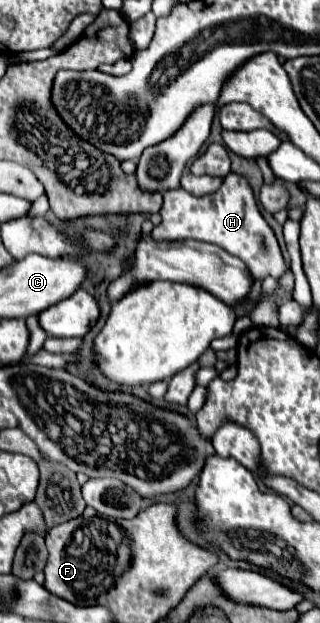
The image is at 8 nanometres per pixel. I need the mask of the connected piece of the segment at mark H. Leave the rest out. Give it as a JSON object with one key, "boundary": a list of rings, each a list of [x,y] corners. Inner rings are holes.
{"boundary":[[[233,172],[223,180],[223,186],[217,192],[201,196],[201,198],[185,192],[183,188],[167,190],[163,194],[163,206],[159,214],[163,220],[151,232],[155,240],[195,238],[195,240],[217,244],[225,252],[241,258],[249,266],[249,272],[255,280],[263,280],[265,276],[279,278],[287,270],[277,238],[273,230],[269,228],[269,224],[259,214],[253,190],[249,188],[245,178]]]}

